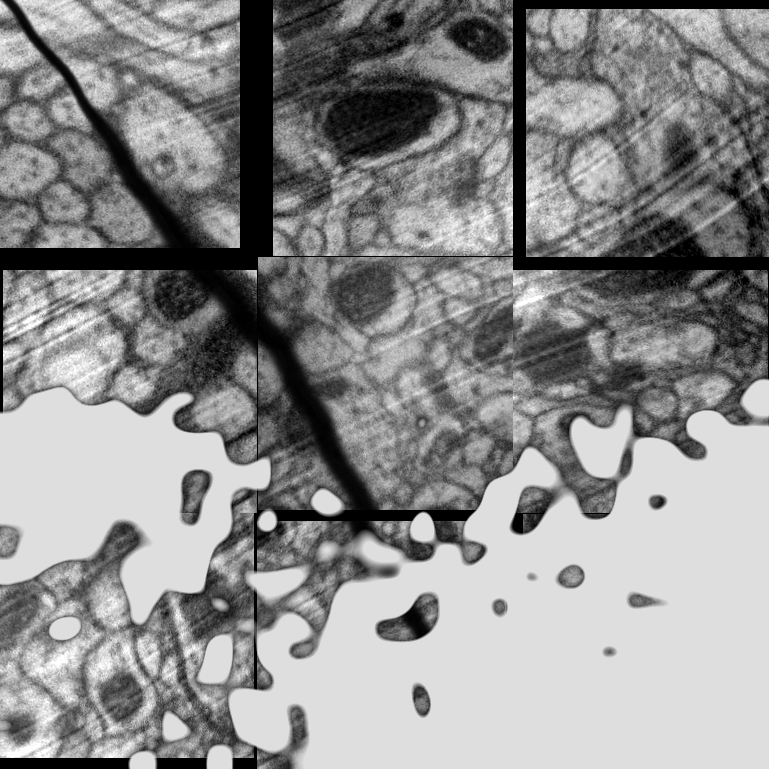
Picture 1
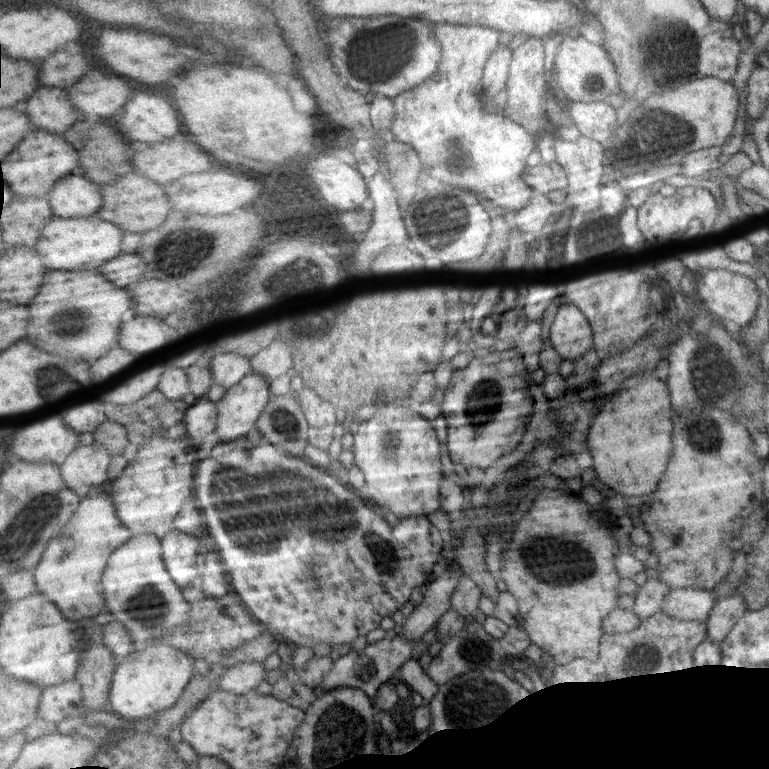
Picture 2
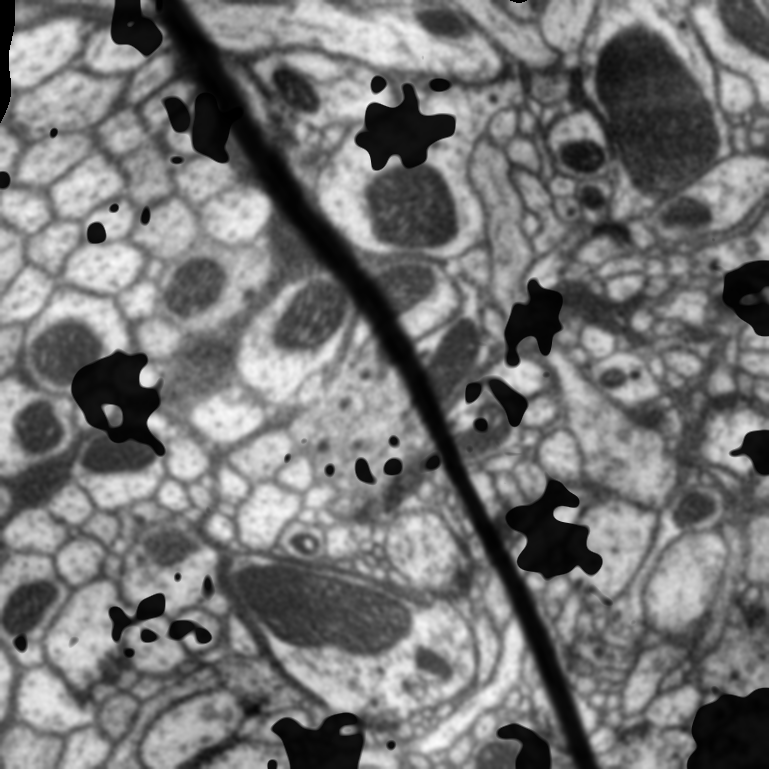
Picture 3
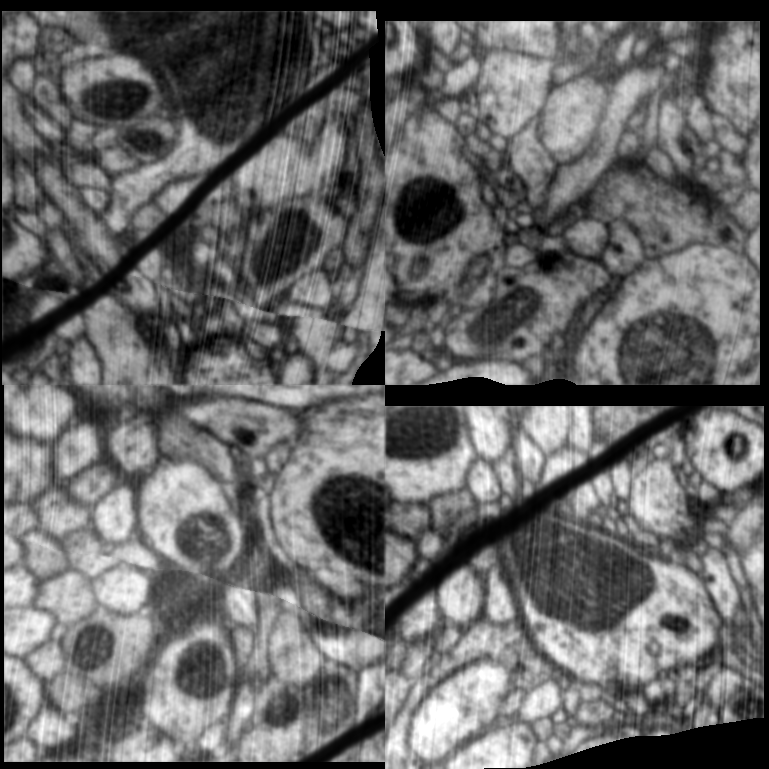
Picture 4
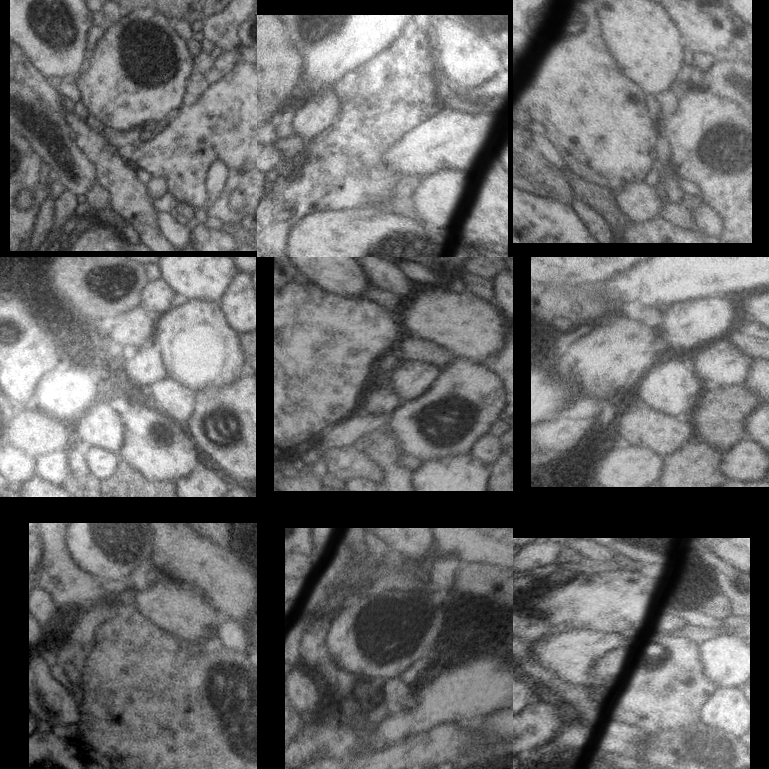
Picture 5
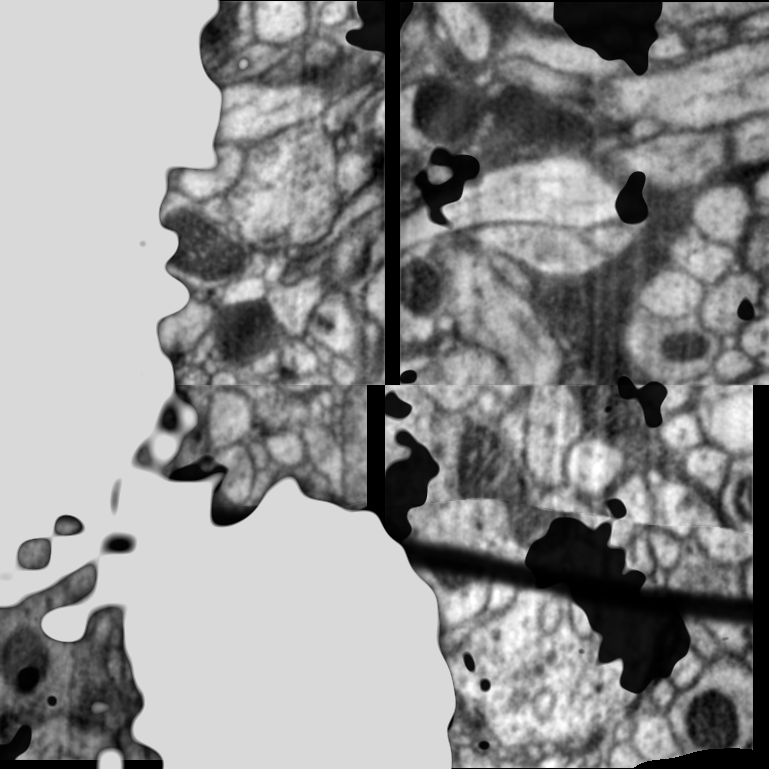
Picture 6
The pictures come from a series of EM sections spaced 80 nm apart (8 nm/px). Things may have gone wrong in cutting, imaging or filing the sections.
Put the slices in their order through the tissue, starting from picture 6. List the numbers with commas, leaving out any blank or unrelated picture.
6, 5, 1, 2, 3, 4

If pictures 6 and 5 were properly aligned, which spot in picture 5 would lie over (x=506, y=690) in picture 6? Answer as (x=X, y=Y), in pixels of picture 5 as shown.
(x=206, y=167)

